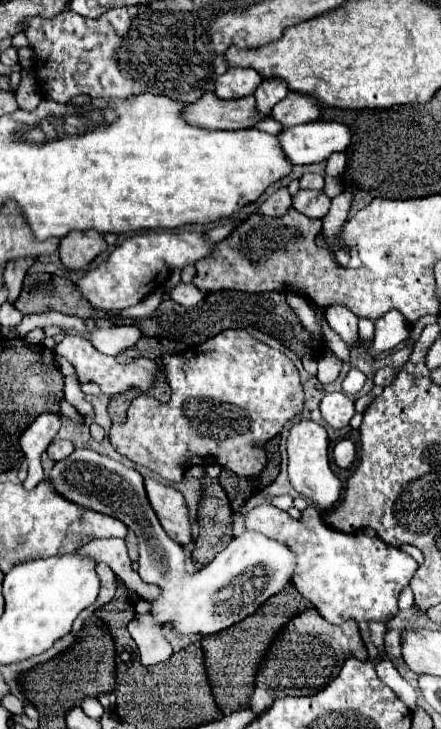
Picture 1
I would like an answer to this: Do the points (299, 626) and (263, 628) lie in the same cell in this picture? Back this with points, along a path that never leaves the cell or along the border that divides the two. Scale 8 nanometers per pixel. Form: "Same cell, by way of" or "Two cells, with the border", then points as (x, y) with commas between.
Two cells, with the border (263, 656), (274, 640), (274, 637), (278, 634), (278, 631), (287, 622), (290, 622), (291, 618), (300, 614), (303, 610), (308, 610), (312, 607)

